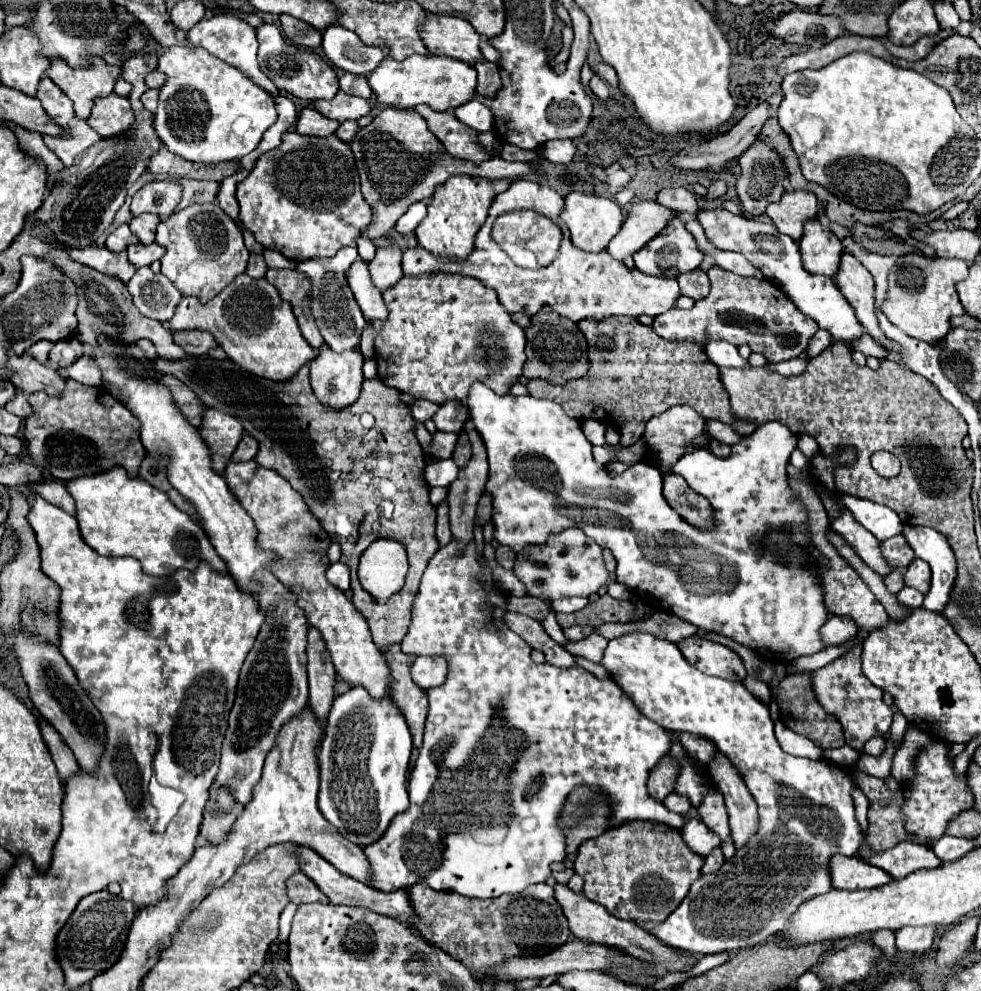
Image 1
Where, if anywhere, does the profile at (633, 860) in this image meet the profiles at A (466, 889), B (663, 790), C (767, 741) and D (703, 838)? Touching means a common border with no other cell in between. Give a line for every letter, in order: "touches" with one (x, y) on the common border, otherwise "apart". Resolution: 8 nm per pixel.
A: touches (647, 821)
B: apart
C: touches (679, 902)
D: touches (688, 847)

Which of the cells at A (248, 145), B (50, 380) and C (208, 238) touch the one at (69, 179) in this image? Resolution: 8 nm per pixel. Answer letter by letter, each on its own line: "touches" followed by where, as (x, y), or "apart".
A: touches (155, 132)
B: apart
C: apart

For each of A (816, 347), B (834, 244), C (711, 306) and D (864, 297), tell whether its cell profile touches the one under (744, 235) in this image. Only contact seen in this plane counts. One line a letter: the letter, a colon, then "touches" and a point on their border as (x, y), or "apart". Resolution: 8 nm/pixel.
A: touches (827, 331)
B: touches (805, 268)
C: touches (792, 301)
D: touches (849, 305)

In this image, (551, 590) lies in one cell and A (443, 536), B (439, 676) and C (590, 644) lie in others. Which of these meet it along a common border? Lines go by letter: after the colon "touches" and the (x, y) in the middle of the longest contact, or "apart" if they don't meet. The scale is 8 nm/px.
A: apart
B: apart
C: apart

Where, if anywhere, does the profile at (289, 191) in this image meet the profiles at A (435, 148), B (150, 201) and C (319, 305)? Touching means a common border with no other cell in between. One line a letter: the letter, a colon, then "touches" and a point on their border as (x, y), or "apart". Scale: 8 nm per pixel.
A: touches (360, 187)
B: apart
C: touches (327, 256)

